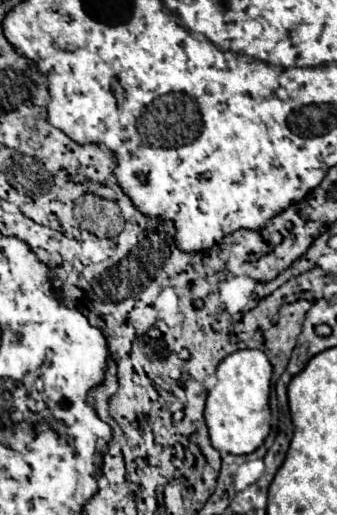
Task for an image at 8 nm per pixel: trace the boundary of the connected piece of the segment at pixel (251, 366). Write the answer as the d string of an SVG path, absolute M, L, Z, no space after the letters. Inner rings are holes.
M236 350L216 370L216 386L206 400L206 424L212 446L228 454L252 454L270 432L270 380L272 364L262 350Z

